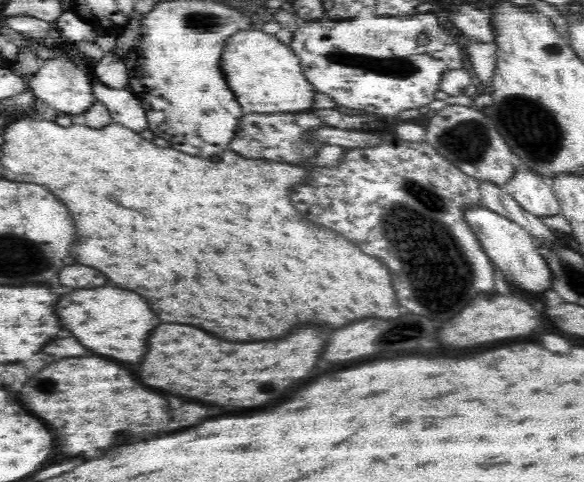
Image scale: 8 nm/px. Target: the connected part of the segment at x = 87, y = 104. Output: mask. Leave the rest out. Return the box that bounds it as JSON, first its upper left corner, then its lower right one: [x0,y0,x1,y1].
[24,42,97,114]

